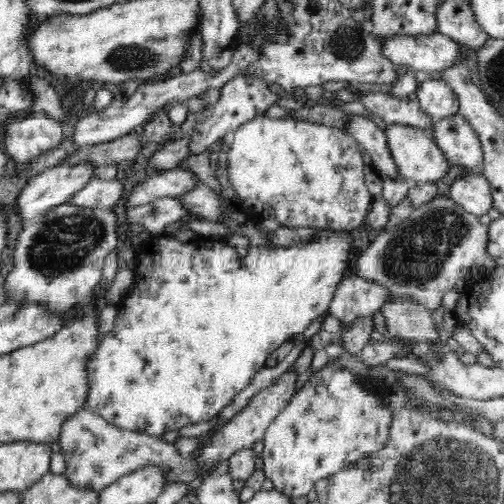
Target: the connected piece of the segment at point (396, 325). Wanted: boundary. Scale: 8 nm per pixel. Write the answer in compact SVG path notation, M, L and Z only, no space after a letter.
M395 299L380 312L386 318L388 333L406 340L416 340L422 347L442 342L440 328L431 321L431 311L411 299Z

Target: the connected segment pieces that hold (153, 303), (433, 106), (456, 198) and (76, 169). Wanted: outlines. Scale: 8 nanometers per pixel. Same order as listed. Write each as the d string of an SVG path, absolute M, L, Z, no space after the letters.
M320 229L320 232L318 232L318 234L316 234L316 236L308 242L296 243L290 247L277 247L275 244L268 247L251 246L248 256L246 258L242 258L240 257L239 252L237 252L237 248L235 246L231 246L229 242L220 238L198 236L196 243L180 243L171 235L153 235L141 246L141 250L136 252L136 256L134 258L135 264L133 267L133 272L135 274L134 282L118 305L118 316L116 317L113 330L104 336L102 344L100 344L100 348L98 348L98 352L96 352L96 354L88 360L90 394L88 394L88 402L86 402L85 408L100 414L100 416L104 417L104 419L108 420L108 422L116 423L116 425L122 428L145 432L157 437L162 437L164 433L170 430L180 429L191 424L202 422L202 420L208 421L211 416L214 418L214 416L216 416L227 404L231 404L232 397L235 394L238 394L243 388L246 388L246 386L250 384L250 380L254 378L254 374L256 374L256 372L258 372L262 367L266 366L266 359L270 356L270 354L272 354L272 352L274 352L274 350L276 350L279 346L282 346L284 342L293 338L295 335L303 333L304 329L312 324L312 320L314 320L314 318L322 316L322 314L328 310L328 306L331 304L336 288L338 288L340 283L344 280L344 278L346 278L346 270L348 270L348 262L350 262L350 252L352 252L352 248L354 247L354 238L356 238L356 236L348 230Z
M424 76L419 80L416 94L422 110L435 120L459 114L458 97L445 80Z
M482 172L458 174L450 188L450 198L468 212L481 217L494 209L494 198L488 178Z
M80 161L79 163L64 162L55 168L46 170L42 174L38 174L24 188L22 195L18 200L19 217L24 222L43 215L47 210L56 206L69 203L74 196L83 190L92 180L99 170L99 166L94 166L90 161Z

